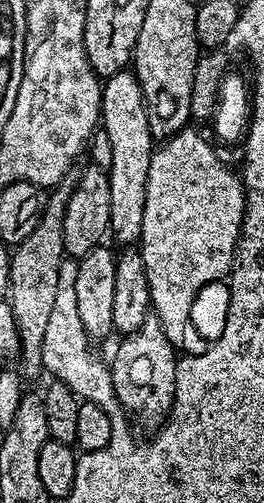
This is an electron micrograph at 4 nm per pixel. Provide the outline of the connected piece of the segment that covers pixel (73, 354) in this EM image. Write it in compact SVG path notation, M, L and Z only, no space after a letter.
M65 258L61 262L61 274L57 278L57 294L53 301L53 311L49 313L47 340L41 342L41 362L46 371L55 372L54 379L69 386L80 401L88 400L100 404L101 410L120 411L119 399L111 391L111 374L108 361L102 360L94 352L92 341L85 334L85 326L79 324L77 314L77 266L78 259Z

